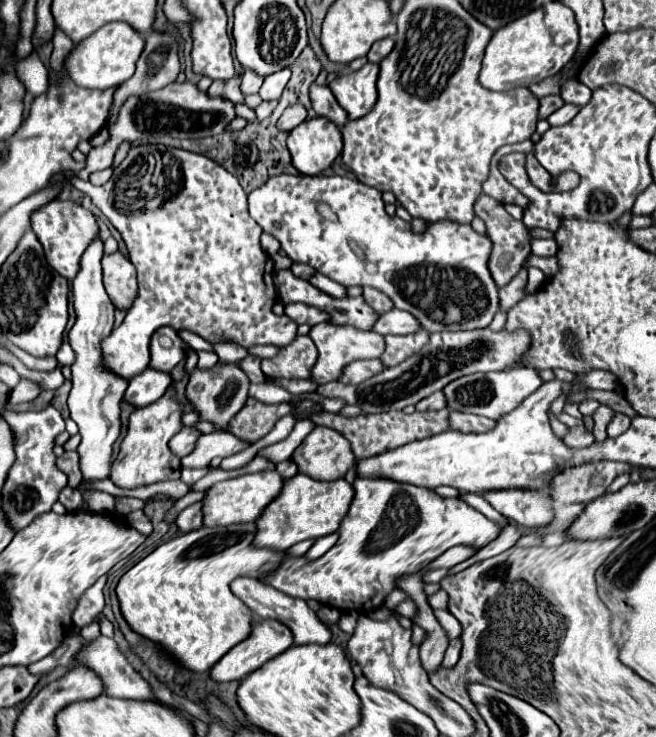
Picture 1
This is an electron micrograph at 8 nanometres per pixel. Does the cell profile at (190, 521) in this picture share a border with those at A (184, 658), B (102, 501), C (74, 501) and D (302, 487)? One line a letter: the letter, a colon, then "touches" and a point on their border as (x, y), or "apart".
A: touches (191, 530)
B: apart
C: apart
D: apart

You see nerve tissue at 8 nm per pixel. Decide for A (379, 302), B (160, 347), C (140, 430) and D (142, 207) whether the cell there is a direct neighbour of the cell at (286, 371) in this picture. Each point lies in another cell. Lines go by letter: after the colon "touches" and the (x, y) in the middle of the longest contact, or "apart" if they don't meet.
A: apart
B: apart
C: apart
D: touches (289, 344)

